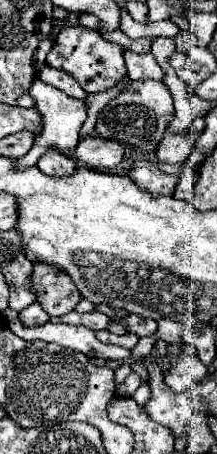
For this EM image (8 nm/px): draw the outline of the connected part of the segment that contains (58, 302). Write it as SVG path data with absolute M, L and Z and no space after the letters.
M34 265L32 283L38 295L38 303L48 315L66 315L82 299L70 275L50 265Z

